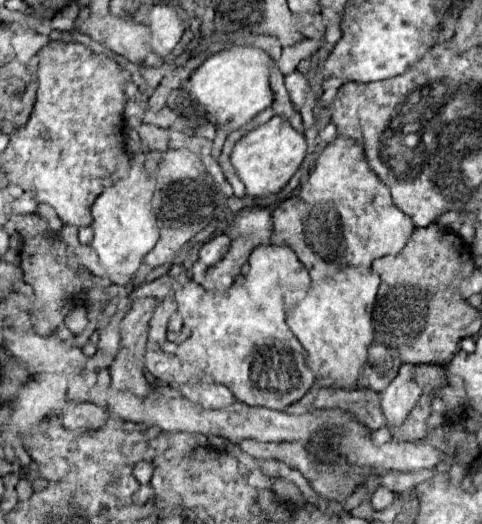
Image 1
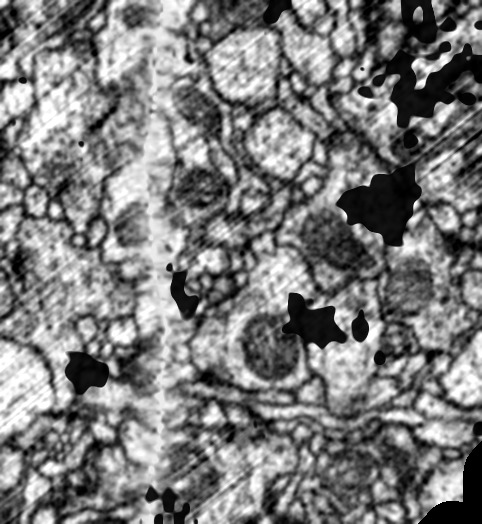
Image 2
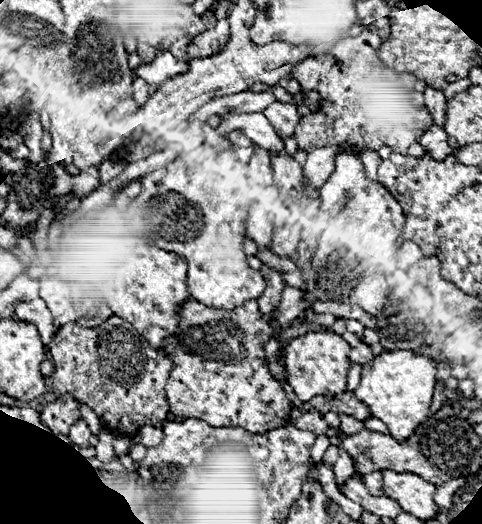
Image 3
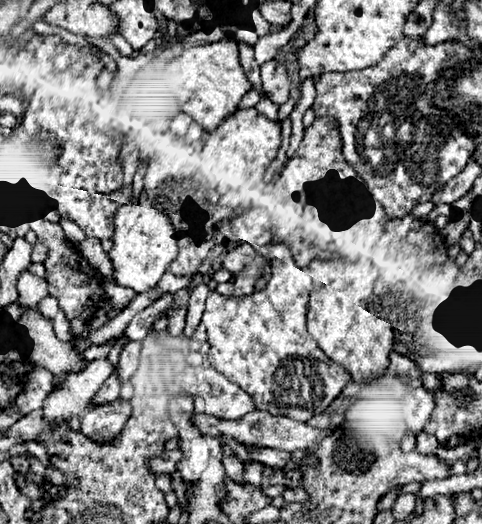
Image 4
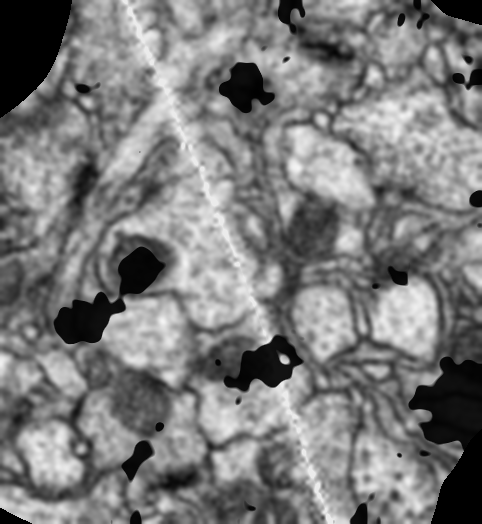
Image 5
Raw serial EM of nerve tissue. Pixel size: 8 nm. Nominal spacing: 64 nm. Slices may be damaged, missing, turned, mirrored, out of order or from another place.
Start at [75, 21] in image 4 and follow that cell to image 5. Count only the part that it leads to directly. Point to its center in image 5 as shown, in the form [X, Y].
[476, 242]

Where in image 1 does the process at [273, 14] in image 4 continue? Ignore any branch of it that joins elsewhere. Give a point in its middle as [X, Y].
[309, 26]

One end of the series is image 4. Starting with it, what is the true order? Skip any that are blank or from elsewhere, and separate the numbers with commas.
4, 1, 5, 3, 2

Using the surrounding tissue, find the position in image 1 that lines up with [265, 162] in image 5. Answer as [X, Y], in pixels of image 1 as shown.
[147, 271]

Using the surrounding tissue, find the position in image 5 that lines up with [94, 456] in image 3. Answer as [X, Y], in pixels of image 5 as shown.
[156, 511]

